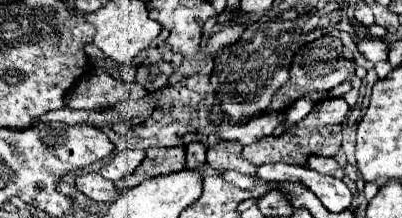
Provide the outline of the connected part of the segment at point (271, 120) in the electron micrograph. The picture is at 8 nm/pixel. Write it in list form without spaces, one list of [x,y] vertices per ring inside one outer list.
[[[269,113],[269,115],[263,115],[259,119],[251,119],[247,125],[223,123],[219,129],[213,129],[213,133],[221,139],[235,139],[243,145],[249,145],[249,143],[259,141],[265,135],[271,135],[281,119],[283,119],[283,115]]]

